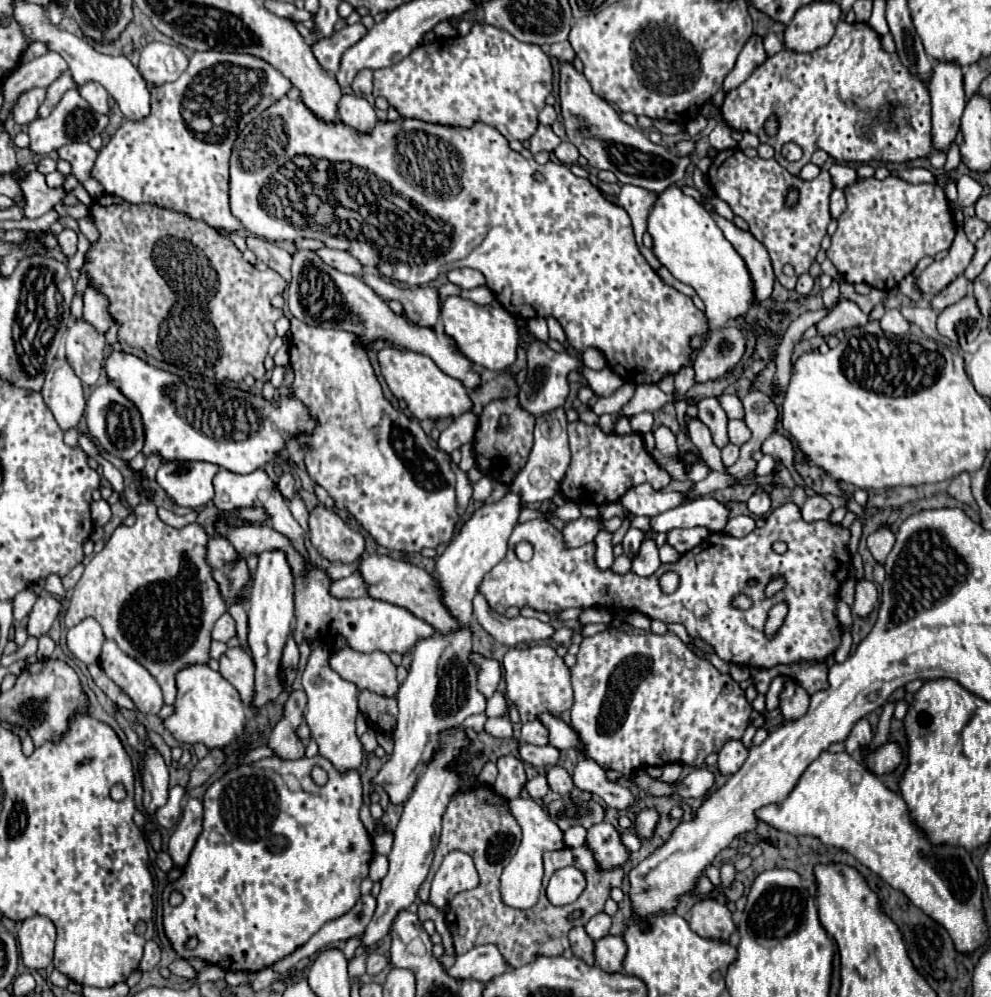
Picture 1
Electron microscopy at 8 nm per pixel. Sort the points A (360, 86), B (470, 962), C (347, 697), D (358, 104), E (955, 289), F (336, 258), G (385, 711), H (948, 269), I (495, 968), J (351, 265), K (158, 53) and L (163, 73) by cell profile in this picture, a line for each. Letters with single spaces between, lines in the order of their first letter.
A
B I
C
D
E
F J
G
H
K L

